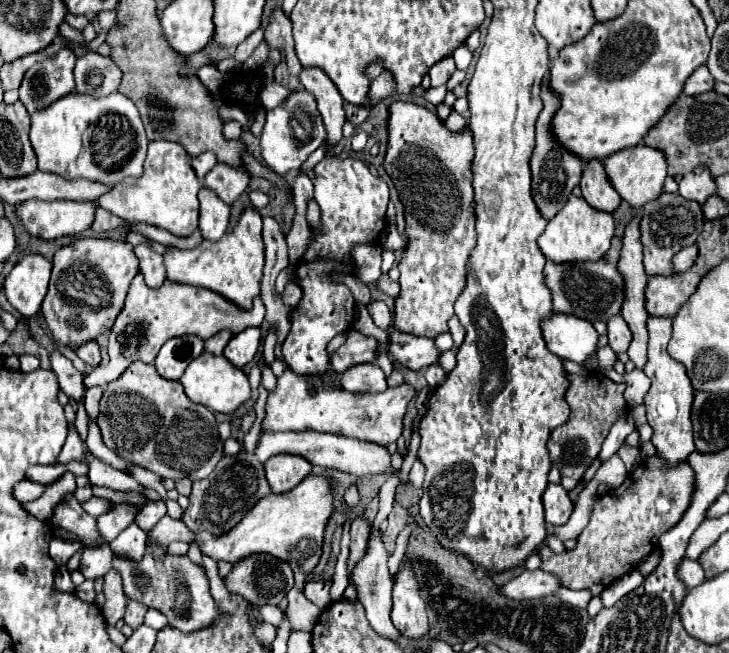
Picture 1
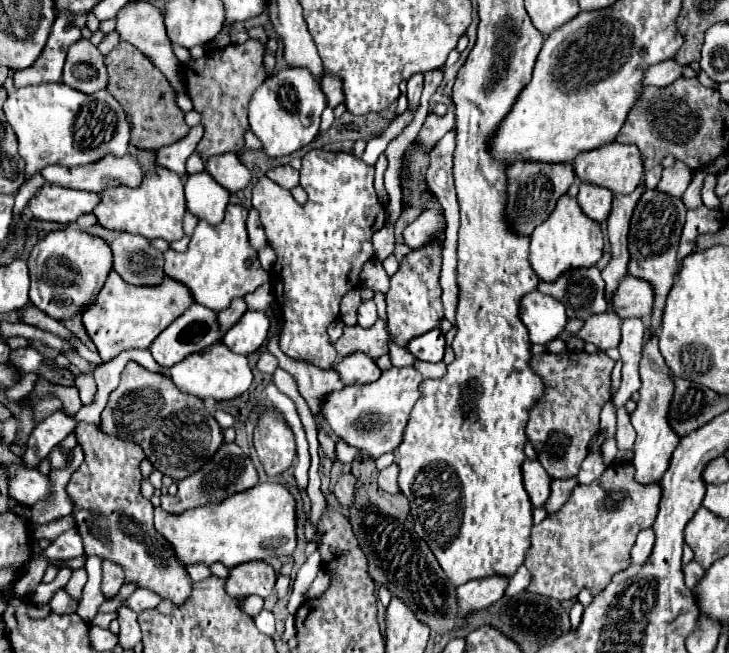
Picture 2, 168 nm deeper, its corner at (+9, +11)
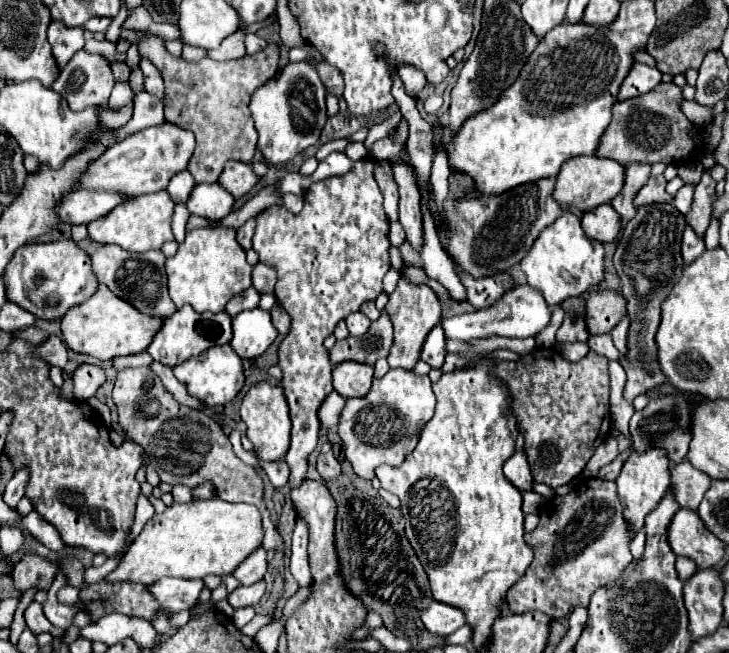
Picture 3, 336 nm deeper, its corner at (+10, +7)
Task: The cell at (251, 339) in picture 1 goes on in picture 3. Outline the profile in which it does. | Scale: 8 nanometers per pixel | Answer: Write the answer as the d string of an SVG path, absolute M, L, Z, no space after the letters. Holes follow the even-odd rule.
M260 308L246 310L232 318L232 332L234 336L230 346L240 358L258 358L278 336L270 314L262 312Z

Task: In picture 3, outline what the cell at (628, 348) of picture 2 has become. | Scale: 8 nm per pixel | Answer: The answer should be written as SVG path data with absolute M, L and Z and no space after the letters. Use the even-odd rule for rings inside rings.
M622 318L620 324L610 332L616 348L620 350L620 360L626 358L626 354L628 354L628 330L630 330L630 320Z

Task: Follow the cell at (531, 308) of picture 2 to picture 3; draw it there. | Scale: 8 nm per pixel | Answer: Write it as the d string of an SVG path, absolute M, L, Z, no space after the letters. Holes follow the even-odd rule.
M526 284L526 286L514 286L490 308L444 318L442 328L444 328L446 338L454 338L462 342L476 340L476 338L488 338L494 334L510 336L510 338L532 338L550 324L550 318L552 318L552 308L546 304L546 300L542 300L542 294L538 290Z

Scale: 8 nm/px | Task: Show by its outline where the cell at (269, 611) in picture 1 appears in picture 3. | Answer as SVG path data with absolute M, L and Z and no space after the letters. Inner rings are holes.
M244 606L244 608L238 608L238 610L234 610L234 616L232 616L232 620L234 620L234 624L236 624L236 628L244 628L252 618L254 618L254 608L252 606Z

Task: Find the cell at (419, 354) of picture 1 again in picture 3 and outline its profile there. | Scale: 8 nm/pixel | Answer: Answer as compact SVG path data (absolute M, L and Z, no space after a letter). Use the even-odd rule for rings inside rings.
M434 326L432 332L428 334L424 346L422 346L422 354L420 358L430 364L432 368L442 368L444 364L444 356L446 356L446 338L444 338L444 332L442 332L442 326Z

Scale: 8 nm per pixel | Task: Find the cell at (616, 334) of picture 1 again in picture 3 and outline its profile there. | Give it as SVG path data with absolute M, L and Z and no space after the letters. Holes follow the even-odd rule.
M594 334L588 338L588 346L592 352L600 356L608 356L610 360L618 360L618 350L614 348L610 334Z

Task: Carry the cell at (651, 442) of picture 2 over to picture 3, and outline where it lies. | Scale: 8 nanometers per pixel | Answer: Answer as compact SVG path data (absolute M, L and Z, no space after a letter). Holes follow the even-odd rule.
M648 448L644 452L634 452L626 460L620 476L616 478L618 484L618 496L622 500L626 518L630 520L630 526L634 532L638 532L644 526L644 518L650 510L656 508L656 504L662 500L670 486L670 460L668 454L662 448Z

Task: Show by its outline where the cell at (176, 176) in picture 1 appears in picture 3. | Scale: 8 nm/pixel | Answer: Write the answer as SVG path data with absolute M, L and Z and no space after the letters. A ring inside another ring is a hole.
M160 190L154 194L138 196L138 198L126 198L120 206L116 206L106 216L92 220L88 224L90 238L102 244L118 244L126 250L134 252L146 252L146 250L158 250L164 242L174 240L172 234L172 216L174 216L176 202L170 198L168 190Z

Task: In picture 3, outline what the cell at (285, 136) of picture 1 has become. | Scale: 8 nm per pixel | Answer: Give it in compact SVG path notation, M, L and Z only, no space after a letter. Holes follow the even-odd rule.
M294 62L254 92L250 112L258 130L258 150L264 154L266 162L284 164L318 142L328 120L326 88L308 62Z

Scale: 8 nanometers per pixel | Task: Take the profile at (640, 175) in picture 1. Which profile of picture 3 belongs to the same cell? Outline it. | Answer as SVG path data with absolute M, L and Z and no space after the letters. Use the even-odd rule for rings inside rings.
M576 156L562 164L562 170L558 174L554 198L564 206L572 204L580 212L592 210L604 202L610 202L614 196L620 194L626 180L626 168L618 164L612 158L600 158L600 156Z

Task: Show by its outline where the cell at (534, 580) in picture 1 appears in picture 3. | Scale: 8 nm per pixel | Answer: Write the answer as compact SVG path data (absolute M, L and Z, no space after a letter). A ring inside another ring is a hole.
M434 602L422 612L422 624L432 634L448 636L466 624L466 614L456 606Z

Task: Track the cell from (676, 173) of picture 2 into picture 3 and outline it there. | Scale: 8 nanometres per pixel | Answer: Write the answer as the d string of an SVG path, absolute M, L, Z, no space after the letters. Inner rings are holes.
M664 176L650 178L646 182L646 186L638 192L634 204L642 206L642 204L652 204L652 202L674 202L674 196L670 196L666 192L666 184L668 184L668 180Z

